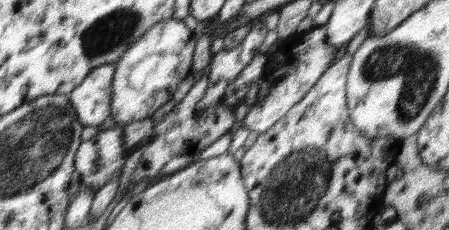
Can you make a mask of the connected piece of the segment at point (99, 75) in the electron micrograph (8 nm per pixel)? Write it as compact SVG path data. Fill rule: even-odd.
M115 63L91 70L70 92L70 102L83 126L98 126L110 116Z

